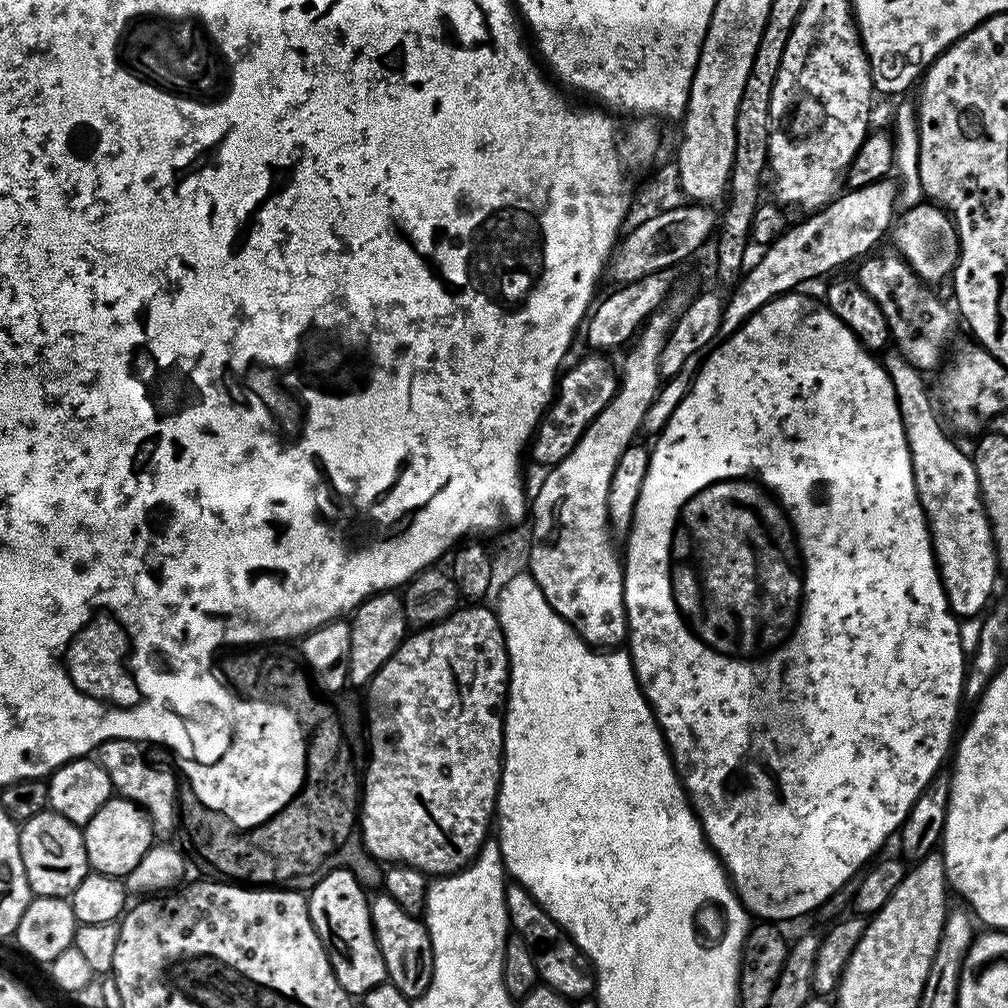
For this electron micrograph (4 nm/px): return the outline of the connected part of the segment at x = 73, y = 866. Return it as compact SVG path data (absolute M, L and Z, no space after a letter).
M45 810L34 814L34 818L19 825L19 829L22 866L26 870L33 897L71 897L74 889L86 879L90 871L81 825L70 822L62 814Z

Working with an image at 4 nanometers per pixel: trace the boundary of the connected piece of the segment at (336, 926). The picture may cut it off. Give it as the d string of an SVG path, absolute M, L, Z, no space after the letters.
M344 868L327 872L319 877L321 880L313 886L312 893L307 893L308 913L318 938L328 951L328 960L338 982L349 996L360 998L374 986L388 980L388 971L376 944L376 931L372 929L370 900L367 895L364 897L354 873Z

